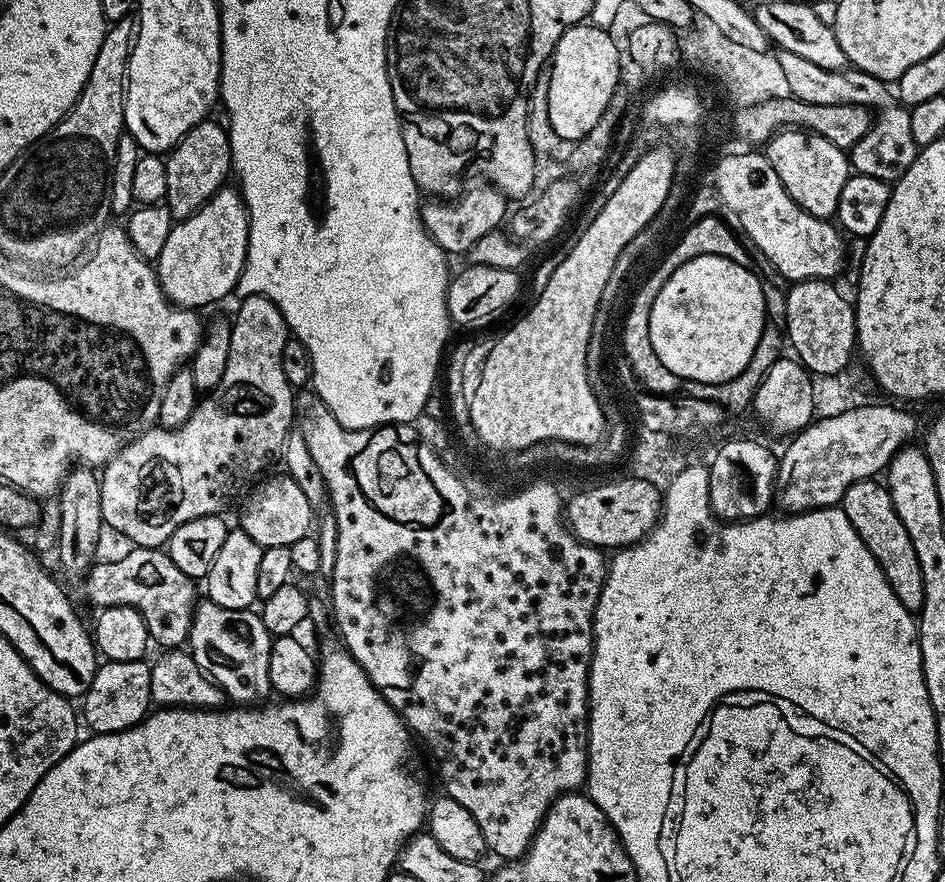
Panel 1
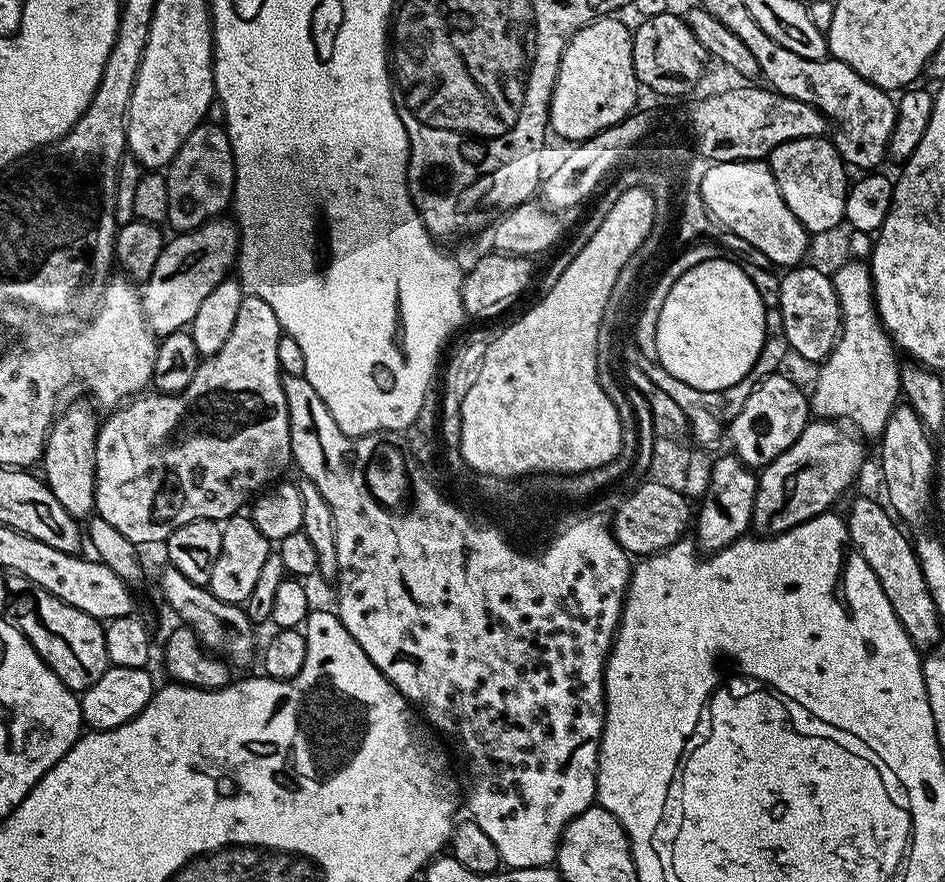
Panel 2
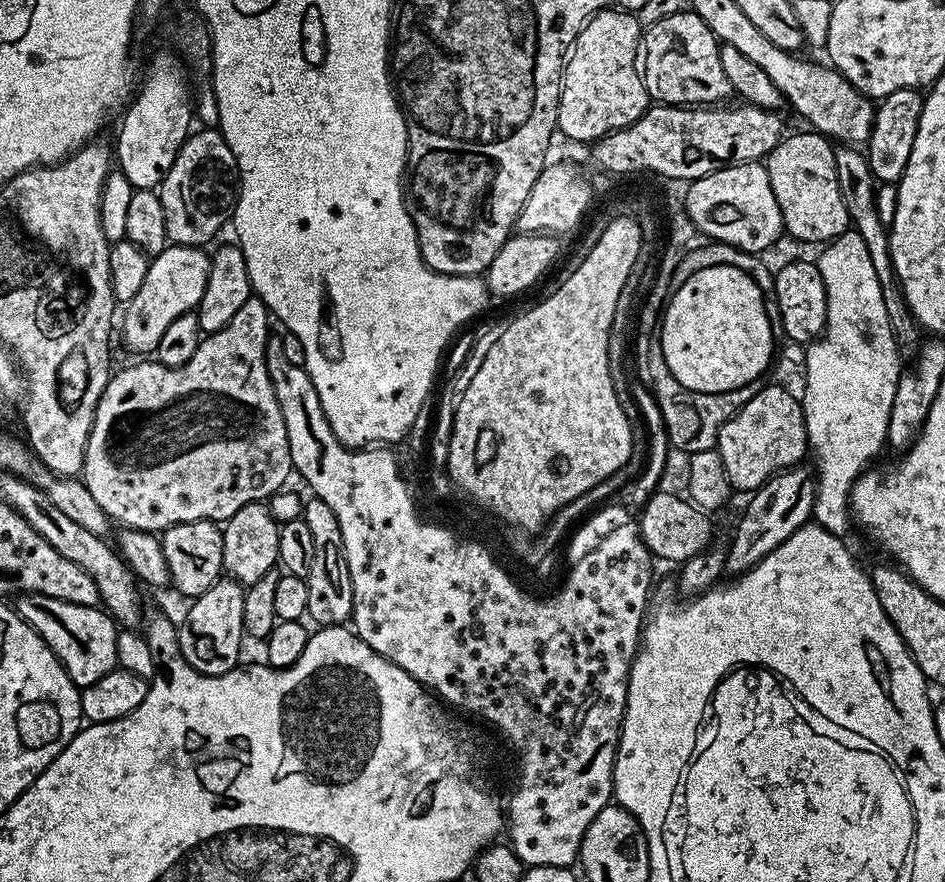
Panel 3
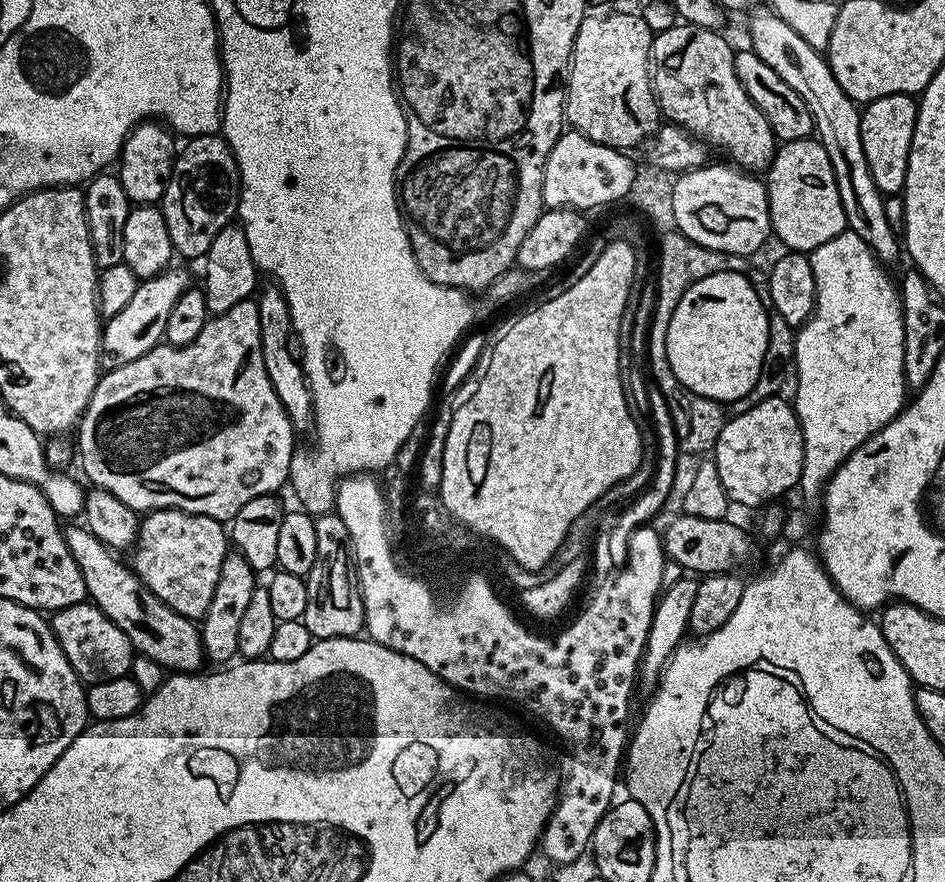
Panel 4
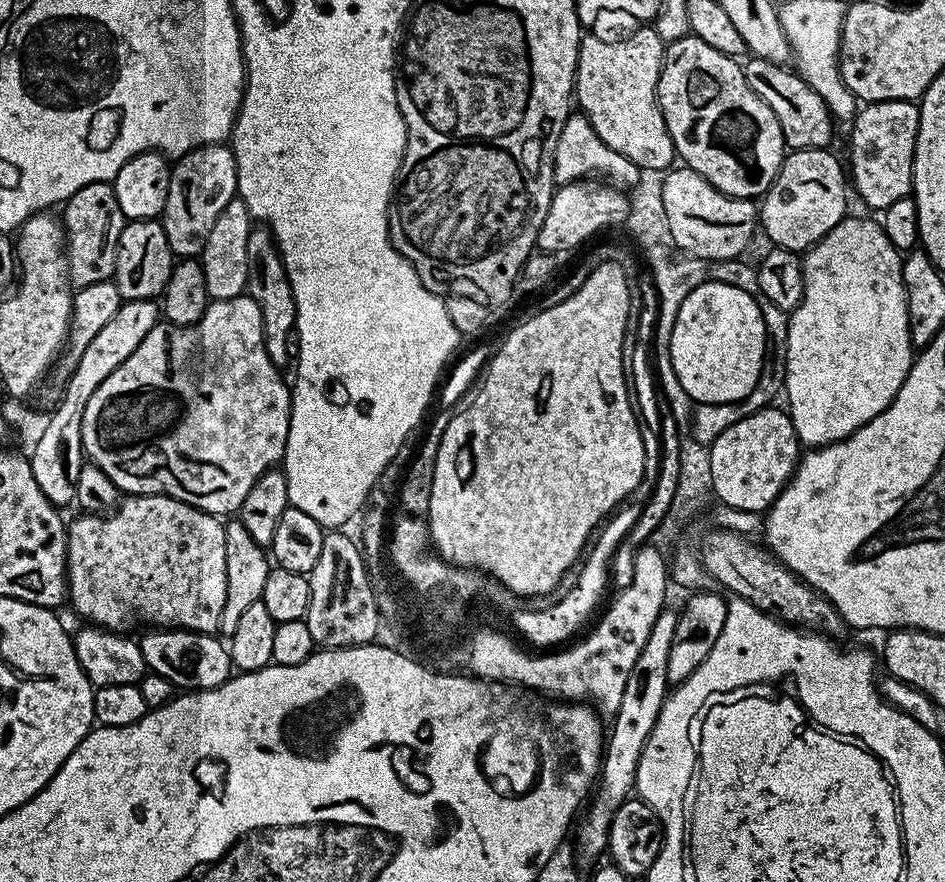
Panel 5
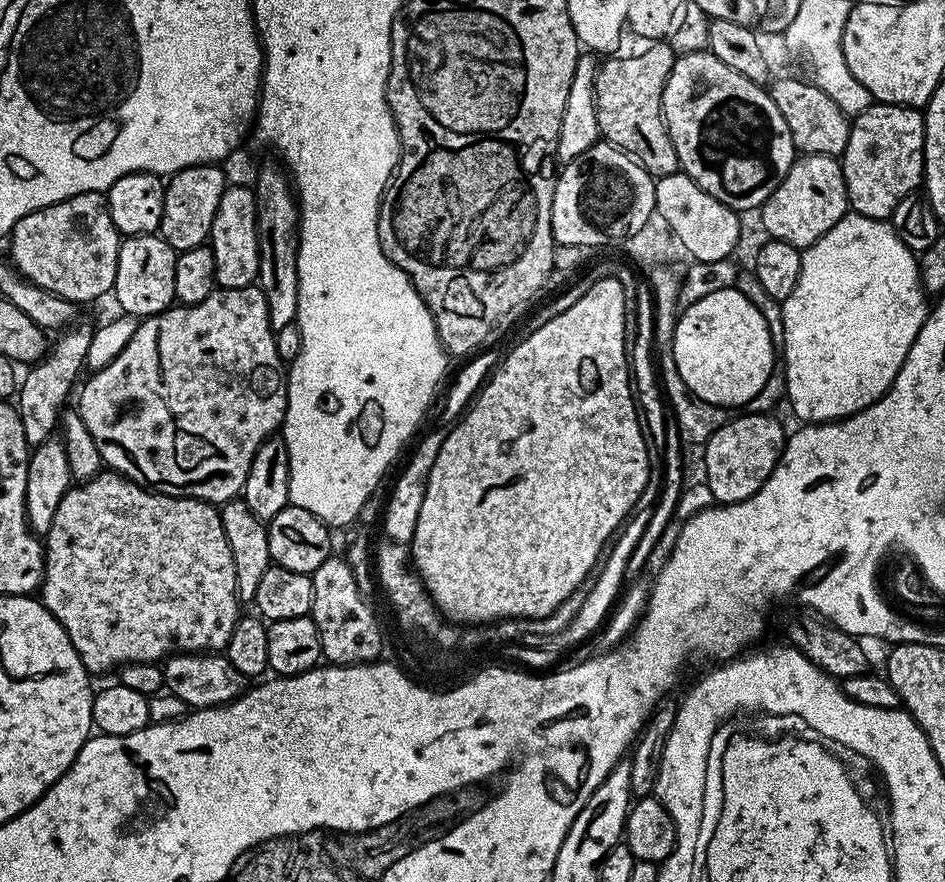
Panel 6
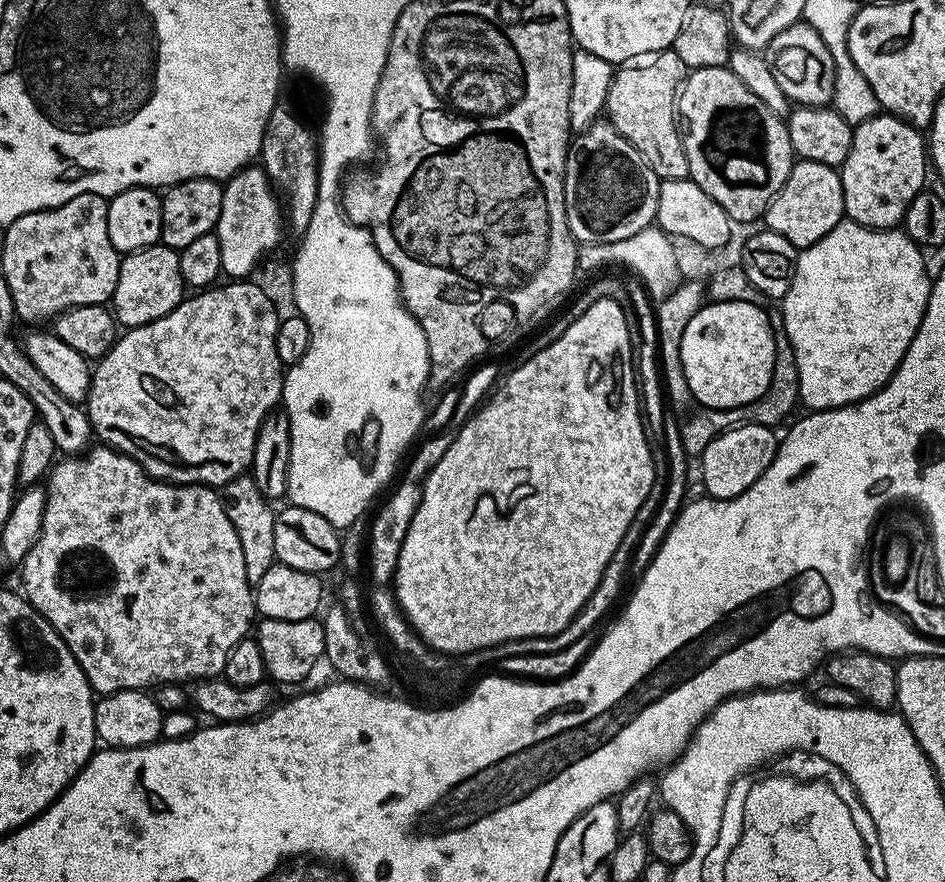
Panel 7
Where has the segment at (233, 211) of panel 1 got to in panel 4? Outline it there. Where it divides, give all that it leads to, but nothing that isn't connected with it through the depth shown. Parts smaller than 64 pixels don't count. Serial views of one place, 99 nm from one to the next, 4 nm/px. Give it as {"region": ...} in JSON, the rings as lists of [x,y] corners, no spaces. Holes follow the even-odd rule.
{"region":[[[165,270],[149,280],[139,281],[134,290],[134,298],[118,314],[107,317],[100,333],[102,360],[109,369],[122,366],[126,362],[134,362],[134,358],[142,358],[150,349],[164,340],[166,322],[170,318],[170,310],[174,310],[174,302],[190,287],[190,280],[184,272]]]}

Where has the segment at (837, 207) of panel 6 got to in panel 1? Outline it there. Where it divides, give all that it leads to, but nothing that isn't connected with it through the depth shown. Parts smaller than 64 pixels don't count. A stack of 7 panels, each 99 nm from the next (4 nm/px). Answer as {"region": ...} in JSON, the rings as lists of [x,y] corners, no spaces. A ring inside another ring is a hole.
{"region":[[[781,130],[768,140],[766,155],[786,194],[790,194],[790,198],[794,198],[802,210],[815,216],[835,217],[842,186],[846,186],[850,175],[845,149],[834,146],[834,142],[826,142],[824,136],[813,132]]]}

